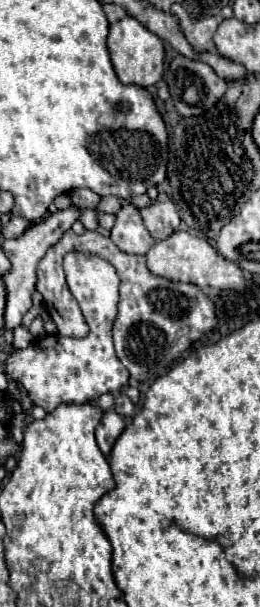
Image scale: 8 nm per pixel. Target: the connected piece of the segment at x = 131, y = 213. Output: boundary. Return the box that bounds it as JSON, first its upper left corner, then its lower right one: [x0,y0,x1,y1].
[112,205,156,255]

